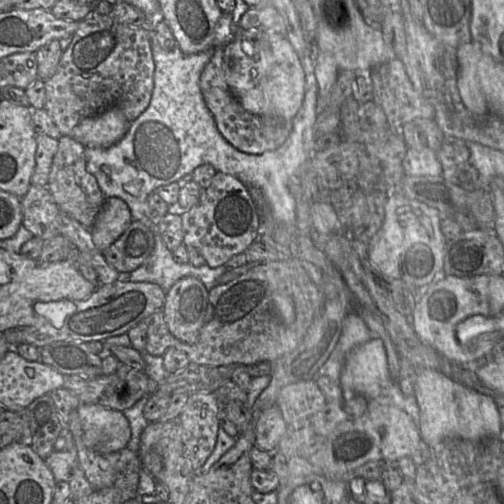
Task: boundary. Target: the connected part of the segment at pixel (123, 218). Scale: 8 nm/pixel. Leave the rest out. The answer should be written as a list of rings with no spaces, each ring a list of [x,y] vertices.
[[[118,197],[107,199],[91,227],[92,240],[102,252],[114,243],[131,225],[128,205]]]

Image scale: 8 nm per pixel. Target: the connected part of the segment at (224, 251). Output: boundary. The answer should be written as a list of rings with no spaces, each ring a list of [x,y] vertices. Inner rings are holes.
[[[217,172],[210,186],[204,189],[199,202],[187,211],[181,213],[183,227],[183,244],[192,246],[200,251],[206,264],[216,268],[234,255],[245,252],[258,239],[259,216],[247,187],[236,177]]]

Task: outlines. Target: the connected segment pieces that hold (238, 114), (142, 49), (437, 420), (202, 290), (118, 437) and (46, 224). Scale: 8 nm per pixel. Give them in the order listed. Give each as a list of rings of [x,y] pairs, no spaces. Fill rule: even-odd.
[[[214,46],[212,56],[199,80],[203,99],[214,118],[218,131],[228,143],[244,153],[257,155],[278,149],[290,135],[293,128],[292,121],[252,114],[241,106],[225,79],[223,47]]]
[[[91,13],[79,22],[72,40],[62,53],[56,72],[45,81],[44,108],[64,136],[83,119],[96,115],[108,106],[117,104],[129,121],[134,121],[148,107],[154,88],[155,64],[149,32],[136,25],[115,22],[109,14]]]
[[[418,368],[414,396],[420,409],[420,436],[429,446],[446,438],[470,441],[499,438],[503,428],[501,415],[498,405],[491,397],[427,368]]]
[[[195,277],[179,279],[166,293],[164,320],[178,340],[194,344],[199,337],[208,307],[209,291]]]
[[[80,403],[77,410],[88,448],[108,454],[127,447],[131,429],[122,411],[85,403]]]
[[[31,184],[27,193],[21,198],[21,207],[22,225],[34,237],[46,241],[59,234],[60,209],[47,186]]]

